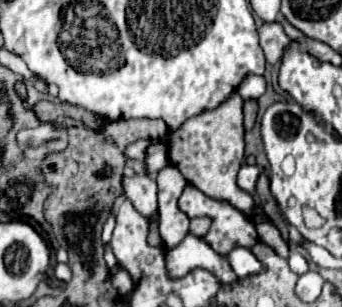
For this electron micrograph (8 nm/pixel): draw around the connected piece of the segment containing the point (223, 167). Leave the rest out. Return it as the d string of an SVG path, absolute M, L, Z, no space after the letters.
M233 93L233 97L229 97L229 101L223 101L217 109L209 109L209 113L191 117L189 121L185 121L185 125L181 125L181 129L173 129L161 139L151 139L151 141L139 139L139 141L127 145L125 157L145 165L147 147L157 141L161 141L165 145L167 161L171 165L183 165L183 171L189 173L187 177L189 177L191 185L201 189L205 195L219 199L219 201L227 201L241 213L251 215L253 197L235 185L237 171L243 163L243 147L245 147L243 99L239 93Z

